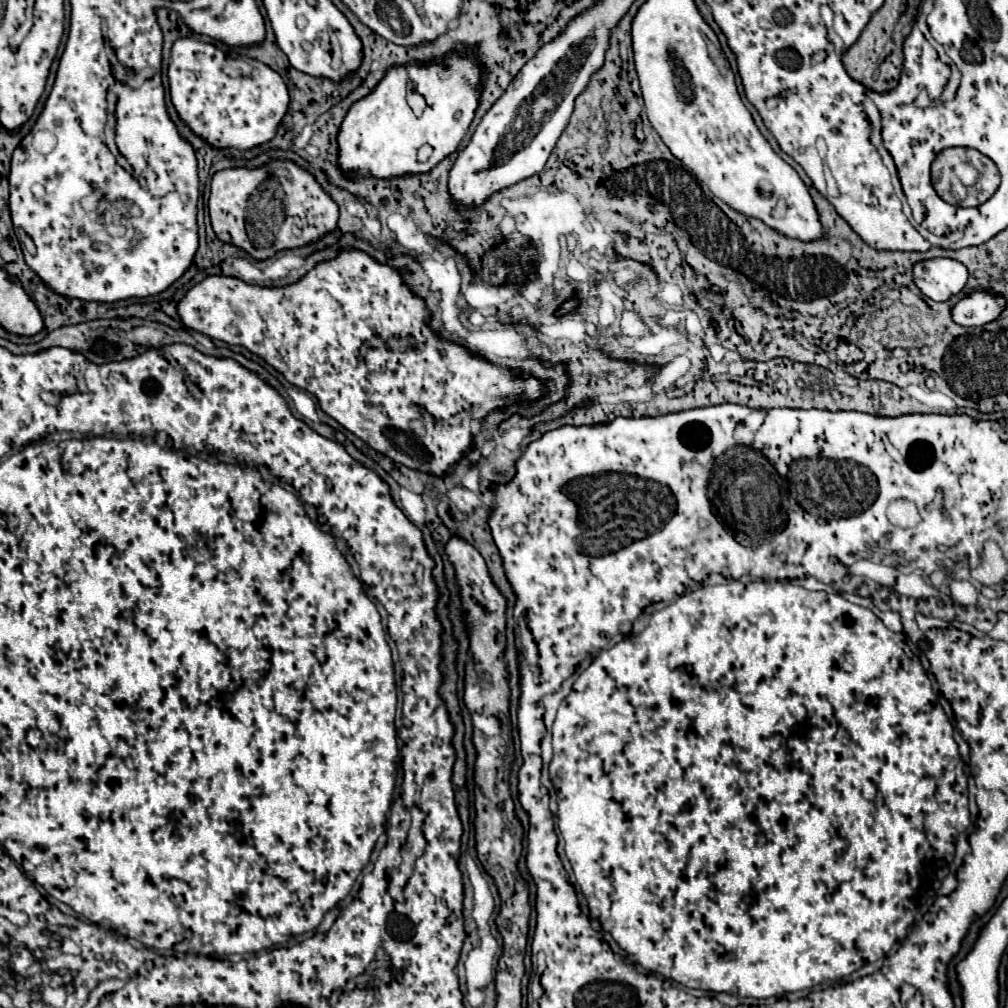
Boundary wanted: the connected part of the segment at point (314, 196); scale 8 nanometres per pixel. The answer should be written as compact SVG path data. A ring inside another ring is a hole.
M274 160L270 170L222 170L212 178L208 212L218 240L232 244L262 262L280 250L304 248L338 228L338 206L314 176L292 162Z

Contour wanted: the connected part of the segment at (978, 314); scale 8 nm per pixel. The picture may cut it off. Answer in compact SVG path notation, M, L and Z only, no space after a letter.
M974 292L958 300L952 308L952 318L960 326L984 326L1000 316L1004 308L1004 300L1000 296L992 296L988 292Z

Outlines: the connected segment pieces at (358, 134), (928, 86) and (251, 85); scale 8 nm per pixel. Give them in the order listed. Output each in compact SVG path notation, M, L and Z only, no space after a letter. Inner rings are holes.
M446 54L442 66L414 64L390 68L376 90L348 110L338 132L338 168L348 180L356 176L388 180L430 172L446 156L456 152L474 118L480 92L478 74L480 70L472 58L458 58L456 54ZM408 82L412 82L414 90L426 100L426 110L420 118L414 116L406 102ZM422 144L434 148L424 164L416 160Z
M914 28L904 42L903 54L904 68L894 98L900 104L914 104L918 94L924 90L928 96L940 94L948 82L950 68L938 58L936 50L930 48L928 40L918 28Z
M182 38L174 44L174 52L170 58L168 80L170 80L170 96L174 108L180 118L188 124L188 128L202 138L212 148L236 148L250 150L260 144L270 142L276 136L276 130L288 110L288 90L278 72L262 66L258 80L240 80L230 78L222 72L224 52L212 44L196 42L190 38ZM176 52L188 56L188 64L176 72ZM196 56L196 60L192 60ZM208 92L216 92L216 96L208 96Z

